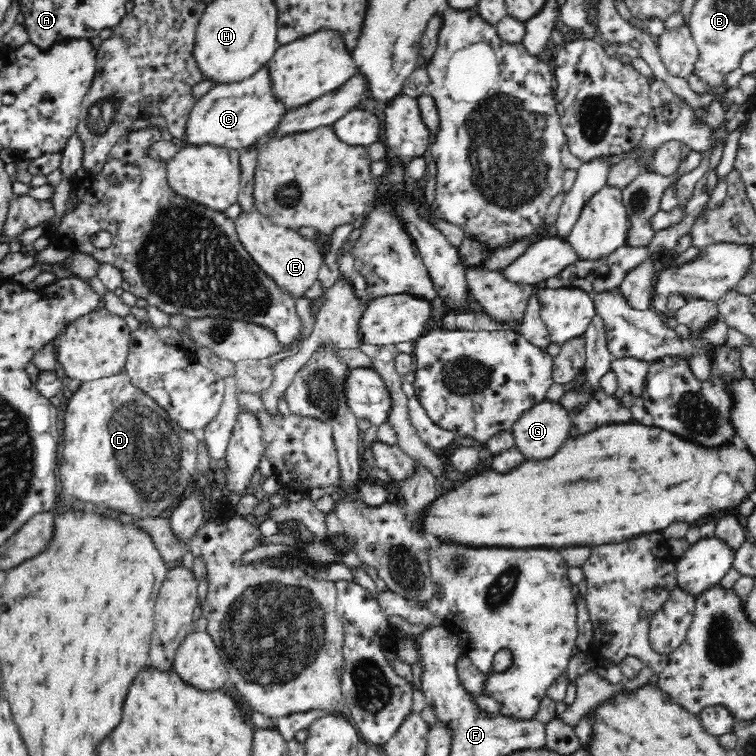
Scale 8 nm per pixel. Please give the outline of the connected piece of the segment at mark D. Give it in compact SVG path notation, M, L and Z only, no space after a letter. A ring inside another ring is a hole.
M124 371L116 373L112 376L100 377L99 379L87 380L82 382L72 397L69 398L64 415L64 448L62 448L62 461L60 462L60 482L62 483L62 489L65 496L74 497L82 502L94 502L91 506L96 504L108 504L108 506L114 506L114 508L120 508L136 518L146 518L149 516L158 516L160 514L166 514L171 511L180 502L180 499L188 492L188 489L196 482L196 456L198 440L196 436L190 432L185 432L181 429L174 419L170 418L168 411L164 410L156 401L148 396L136 385L132 384L130 377ZM97 475L104 477L106 482L98 482Z

